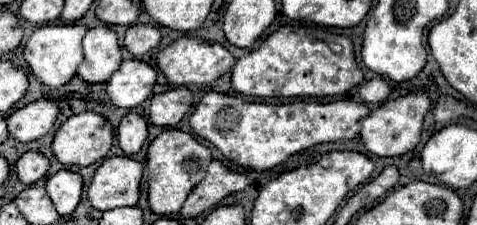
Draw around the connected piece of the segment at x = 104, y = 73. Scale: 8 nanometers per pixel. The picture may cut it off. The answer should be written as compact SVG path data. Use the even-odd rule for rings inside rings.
M109 26L91 28L83 38L85 60L79 64L77 74L89 82L107 82L121 66L121 46L117 34Z

